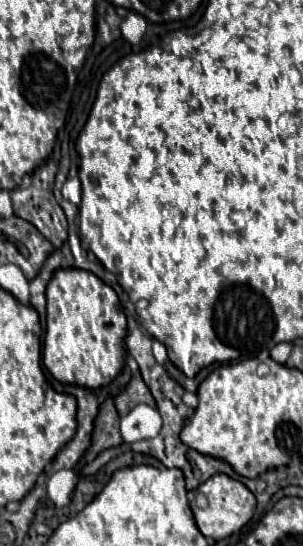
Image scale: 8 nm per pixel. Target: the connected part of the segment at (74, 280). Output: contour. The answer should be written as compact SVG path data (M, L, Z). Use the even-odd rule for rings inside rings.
M61 269L47 285L47 333L43 363L63 385L105 387L125 367L127 319L117 293L99 277L81 269Z

